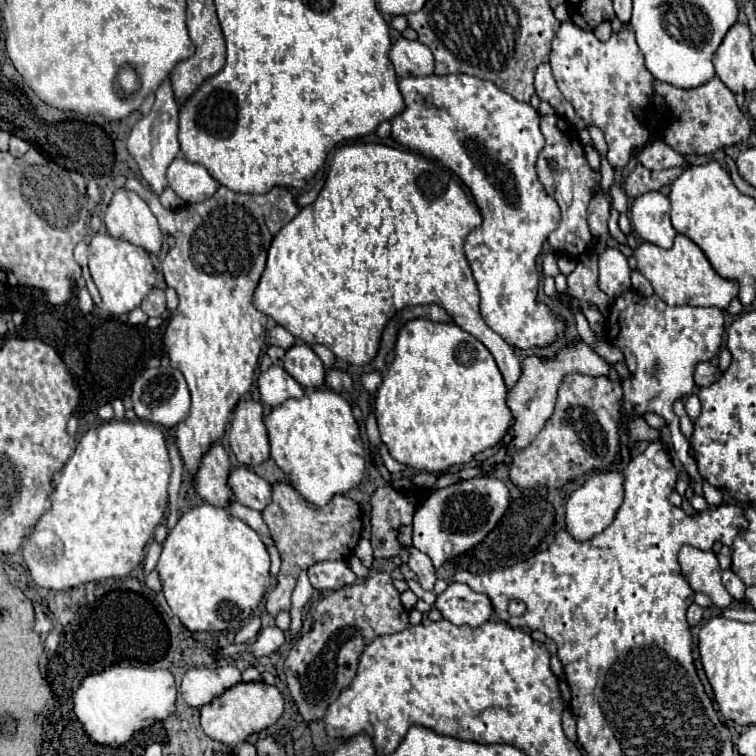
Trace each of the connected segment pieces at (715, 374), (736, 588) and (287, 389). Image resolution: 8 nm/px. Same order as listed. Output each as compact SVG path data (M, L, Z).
M700 362L696 364L696 370L694 370L694 384L698 388L702 386L710 386L712 382L716 382L720 378L720 370L716 366L712 366L710 362Z
M724 570L722 572L722 584L724 584L724 588L730 592L730 596L734 600L738 600L738 602L744 602L746 600L746 596L744 596L746 586L744 586L744 582L732 570Z
M270 366L266 372L262 372L258 378L258 388L262 402L272 408L280 406L288 398L304 396L302 386L282 366Z

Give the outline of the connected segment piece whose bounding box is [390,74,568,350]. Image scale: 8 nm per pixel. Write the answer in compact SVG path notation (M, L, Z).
M448 74L448 76L406 76L406 78L400 78L398 80L398 88L404 96L404 112L394 116L390 122L392 122L392 138L402 144L404 148L408 150L416 150L428 158L434 158L438 162L442 162L444 166L448 166L452 172L456 172L460 176L460 180L470 188L470 192L474 194L474 200L482 212L482 226L480 226L480 232L470 232L468 238L466 238L466 244L464 244L464 250L466 250L466 258L468 258L468 264L472 268L472 274L474 274L474 280L478 284L478 292L480 292L480 314L484 318L484 322L496 332L500 334L512 348L520 348L520 350L532 350L532 348L546 348L550 344L554 344L556 340L560 340L566 332L566 326L568 322L550 310L548 304L544 302L538 302L536 300L536 292L538 292L538 282L540 282L540 274L536 270L536 258L538 254L542 252L542 244L546 242L548 234L558 226L560 222L560 208L558 204L544 192L542 184L538 182L538 176L536 176L536 158L540 154L540 150L544 148L544 136L538 128L538 122L540 122L540 116L538 112L530 106L530 104L522 104L518 100L514 100L510 94L506 94L504 90L500 90L494 82L490 80L482 80L482 78L474 78L474 76L468 76L468 74Z

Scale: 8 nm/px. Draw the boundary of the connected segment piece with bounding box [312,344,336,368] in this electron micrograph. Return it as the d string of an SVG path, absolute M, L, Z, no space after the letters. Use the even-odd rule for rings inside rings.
M314 344L314 346L312 346L312 350L320 356L320 360L324 362L324 366L326 366L326 368L332 368L332 366L334 366L336 356L332 354L332 350L328 350L326 346L320 346L320 344Z

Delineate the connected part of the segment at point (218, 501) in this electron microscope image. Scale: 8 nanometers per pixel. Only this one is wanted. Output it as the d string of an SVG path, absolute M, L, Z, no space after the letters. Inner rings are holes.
M220 442L212 444L212 448L202 456L198 472L196 472L196 492L204 498L204 502L228 508L232 498L232 490L226 484L230 472L230 460Z

